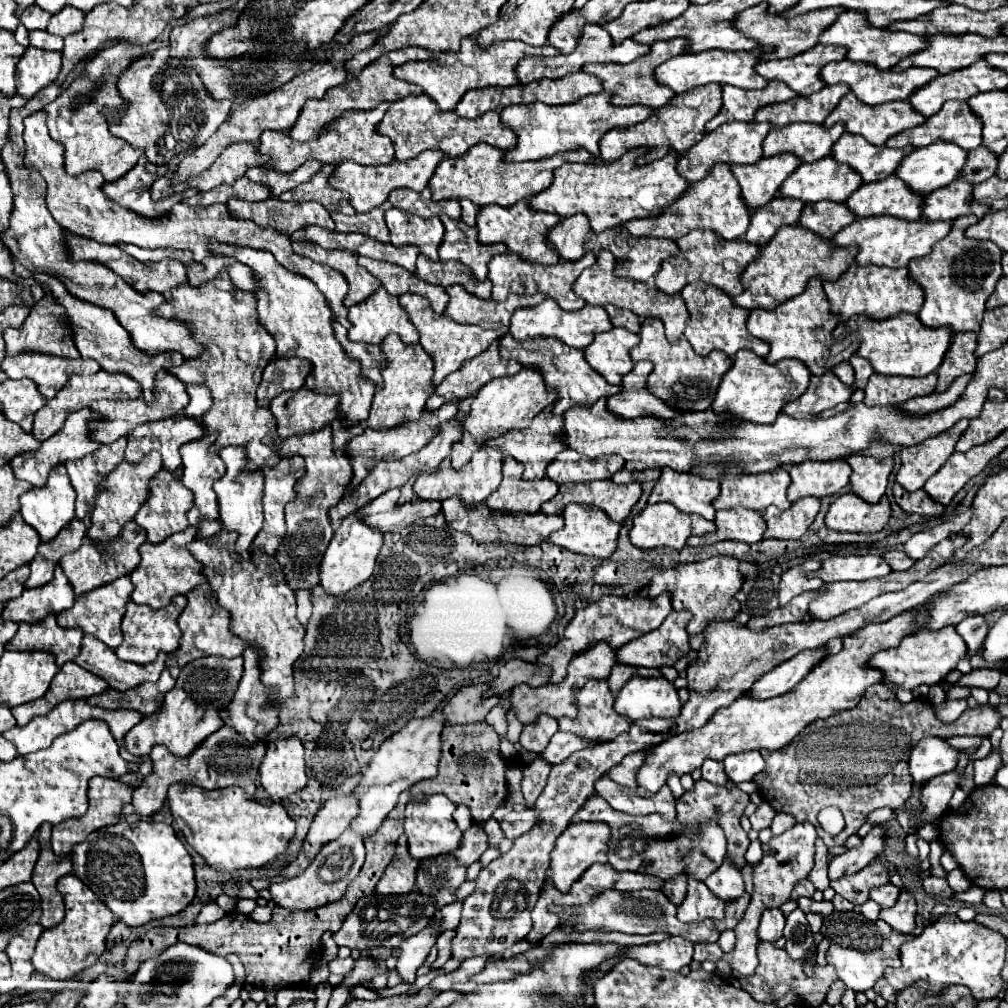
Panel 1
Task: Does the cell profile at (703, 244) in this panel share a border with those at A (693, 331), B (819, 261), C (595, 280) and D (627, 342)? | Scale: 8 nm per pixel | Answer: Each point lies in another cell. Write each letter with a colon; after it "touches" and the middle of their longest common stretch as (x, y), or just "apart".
A: touches (706, 285)
B: touches (742, 273)
C: touches (662, 290)
D: apart

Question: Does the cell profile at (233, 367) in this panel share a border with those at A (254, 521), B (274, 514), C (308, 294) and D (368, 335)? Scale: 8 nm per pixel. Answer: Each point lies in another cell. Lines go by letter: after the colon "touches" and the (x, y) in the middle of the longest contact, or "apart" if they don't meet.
A: touches (246, 452)
B: touches (273, 465)
C: touches (263, 326)
D: apart

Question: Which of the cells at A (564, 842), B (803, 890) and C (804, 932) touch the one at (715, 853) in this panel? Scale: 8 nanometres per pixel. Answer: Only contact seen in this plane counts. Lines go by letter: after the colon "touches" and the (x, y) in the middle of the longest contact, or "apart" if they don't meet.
A: touches (600, 822)
B: apart
C: apart

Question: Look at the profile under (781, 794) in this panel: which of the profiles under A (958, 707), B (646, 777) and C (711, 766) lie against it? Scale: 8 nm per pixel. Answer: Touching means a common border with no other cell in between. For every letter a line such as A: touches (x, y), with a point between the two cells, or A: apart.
A: touches (947, 722)
B: touches (822, 718)
C: apart

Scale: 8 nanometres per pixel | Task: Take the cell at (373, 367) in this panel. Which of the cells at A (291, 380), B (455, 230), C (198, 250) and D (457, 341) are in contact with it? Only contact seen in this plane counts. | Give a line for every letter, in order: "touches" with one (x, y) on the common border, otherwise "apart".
A: apart
B: apart
C: touches (341, 324)
D: apart

